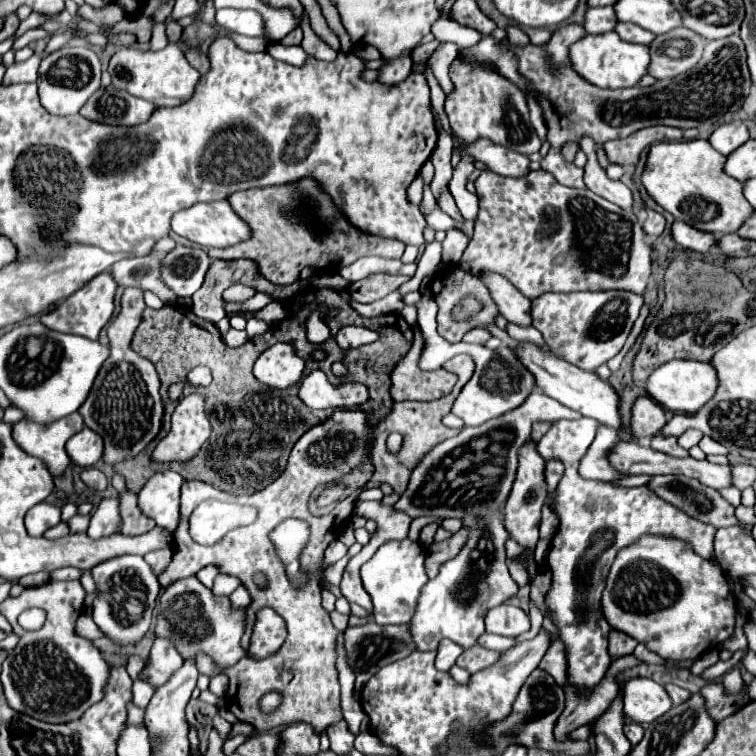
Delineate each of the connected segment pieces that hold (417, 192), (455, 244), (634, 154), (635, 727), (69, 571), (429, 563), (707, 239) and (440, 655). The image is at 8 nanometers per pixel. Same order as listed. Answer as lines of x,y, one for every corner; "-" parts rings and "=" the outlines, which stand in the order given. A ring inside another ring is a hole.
418,174
416,180
412,180
412,184
408,188
408,200
412,204
420,204
422,202
422,174
=
450,228
446,232
444,242
442,242
442,262
444,264
456,264
462,258
468,242
470,242
470,238
462,230
=
650,126
644,128
640,132
634,132
632,136
624,138
624,140
608,140
604,144
604,150
608,154
608,160
612,164
620,164
620,166
636,166
640,160
640,154
646,146
654,144
656,140
674,140
680,138
682,132
678,128
670,128
670,126
=
628,722
628,724
624,726
624,734
626,734
626,738
630,740
630,744
636,746
636,744
642,740
644,730
642,730
640,724
636,724
636,722
=
64,567
50,573
52,580
76,580
81,577
82,571
74,567
=
460,528
452,538
444,540
444,542
434,542
430,548
428,548
428,556
426,556
426,572
428,572
428,578
434,578
438,574
438,568
454,558
462,546
466,544
468,540
468,528
=
680,220
674,222
672,236
680,246
684,246
688,250
694,250
694,252
700,252
700,254
706,254
716,246
716,236
714,234
700,232
700,230
696,230
696,228
680,222
=
442,640
437,648
437,656
435,659
435,667
438,670
448,670
450,666
456,664
458,656
462,654
462,648
450,640

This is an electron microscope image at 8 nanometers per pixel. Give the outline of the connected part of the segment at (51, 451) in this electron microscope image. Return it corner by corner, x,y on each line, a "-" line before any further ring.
78,412
72,416
64,416
64,420
54,420
52,424
36,424
34,420
20,420
14,424
14,440
28,454
40,456
50,474
58,476
70,464
70,456
66,454
66,440
84,428
84,420

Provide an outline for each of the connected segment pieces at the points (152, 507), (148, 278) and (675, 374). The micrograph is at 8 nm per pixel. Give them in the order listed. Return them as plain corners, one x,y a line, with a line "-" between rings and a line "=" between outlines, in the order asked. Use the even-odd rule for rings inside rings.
166,470
156,472
144,488
138,492
140,510
152,518
156,526
166,528
170,534
178,528
180,522
180,474
=
154,256
128,258
112,266
112,276
120,286
134,286
154,292
162,302
176,304
176,294
160,280
160,260
=
672,360
656,368
646,384
648,394
656,402
660,402
664,408
672,412
686,412
686,414
696,414
716,394
716,388
718,388
718,376
714,366
698,360

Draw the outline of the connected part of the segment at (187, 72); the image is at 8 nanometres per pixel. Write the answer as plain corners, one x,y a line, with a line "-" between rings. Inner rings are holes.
175,21
166,25
168,45
162,50
140,50
134,46
120,48
108,66
108,72
112,74
112,86
122,88
134,96
140,96
144,100
150,100
156,108
160,106
180,106
186,100
192,98
194,86
200,78
200,72
194,70
188,60
184,58
184,52
180,50
178,42
182,36
183,28

